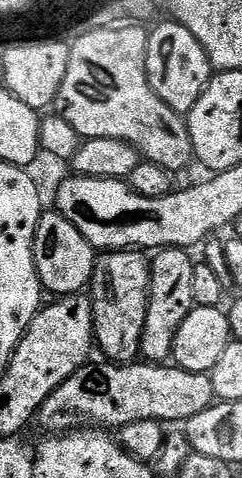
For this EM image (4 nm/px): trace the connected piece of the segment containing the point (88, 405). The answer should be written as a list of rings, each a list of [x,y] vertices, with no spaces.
[[[168,362],[99,363],[85,364],[70,378],[66,378],[66,382],[58,386],[58,390],[48,395],[44,405],[38,409],[38,424],[40,420],[42,427],[52,428],[48,430],[56,434],[75,430],[81,426],[99,426],[104,430],[119,430],[130,422],[139,420],[158,420],[165,426],[172,426],[175,420],[185,422],[194,415],[202,413],[216,400],[211,375],[206,372],[191,372],[185,368],[177,368]]]

